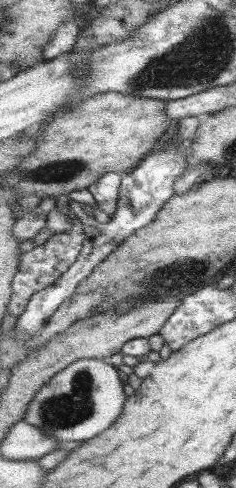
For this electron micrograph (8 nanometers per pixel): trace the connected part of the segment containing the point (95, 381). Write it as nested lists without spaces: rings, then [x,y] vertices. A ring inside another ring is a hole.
[[[87,358],[74,361],[67,369],[61,371],[46,383],[29,404],[25,420],[39,429],[45,430],[59,441],[86,442],[106,432],[121,416],[130,398],[125,393],[125,377],[108,360]]]

